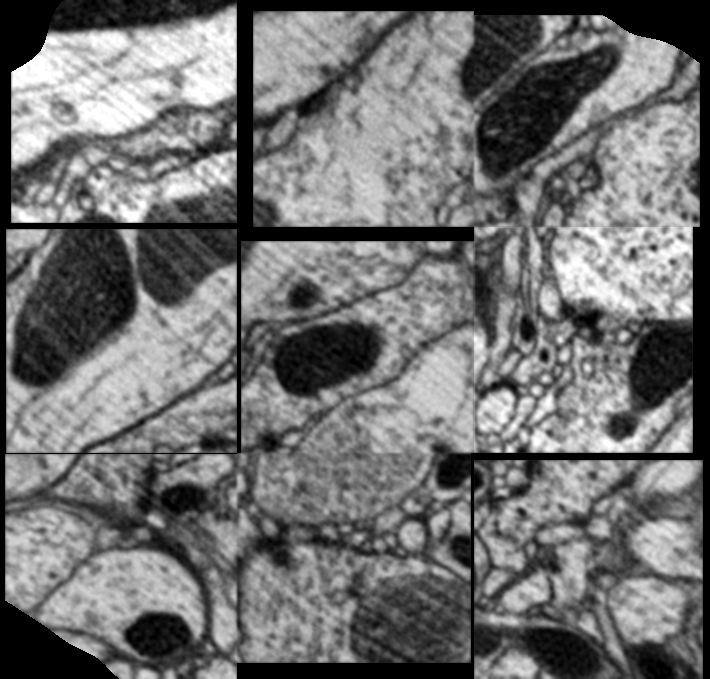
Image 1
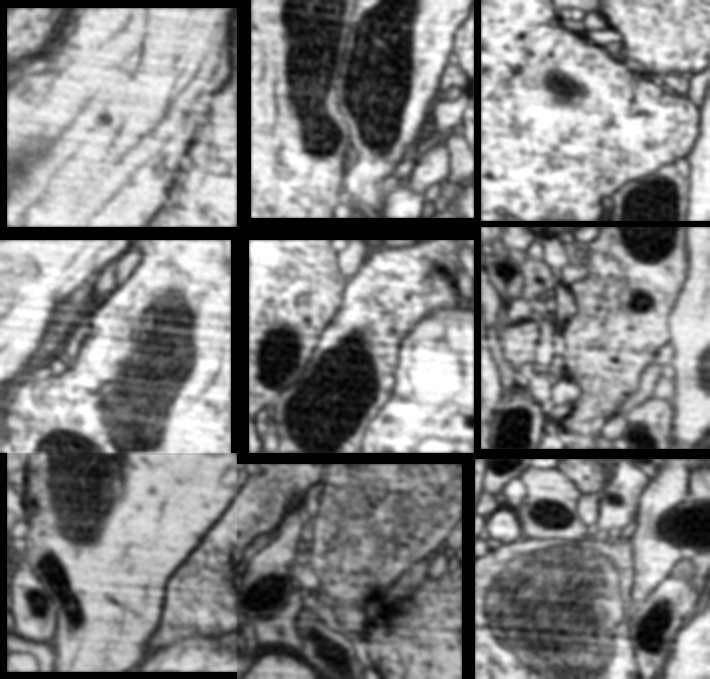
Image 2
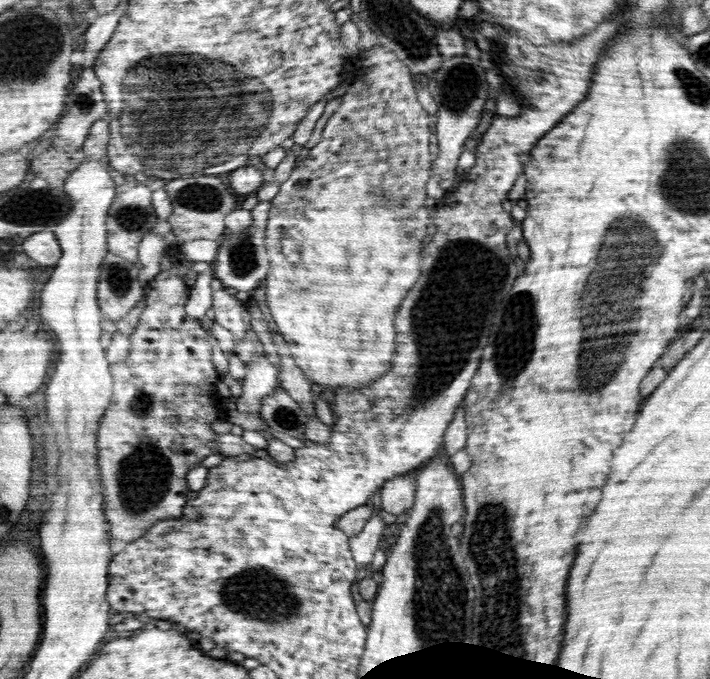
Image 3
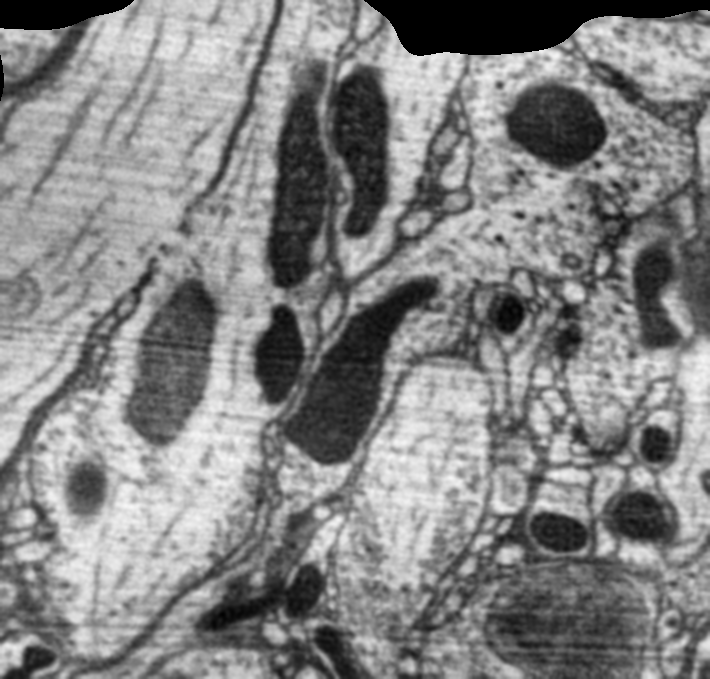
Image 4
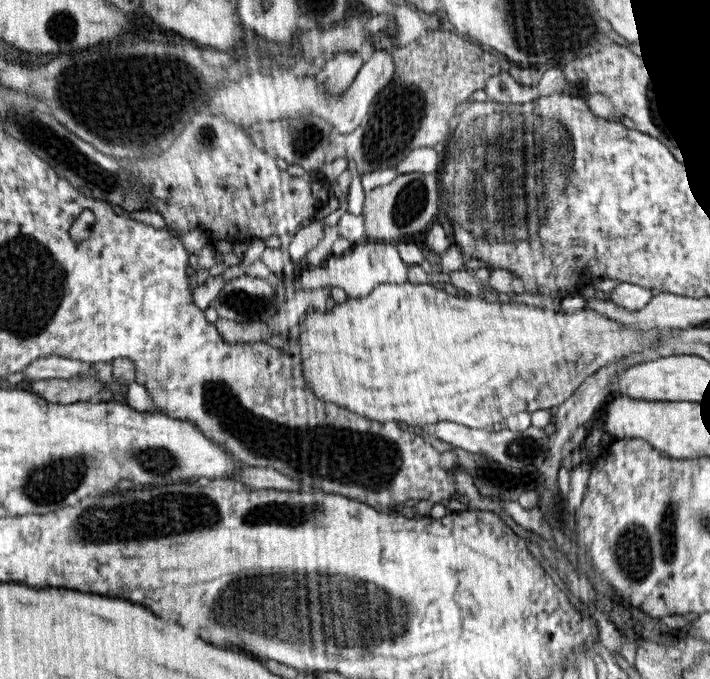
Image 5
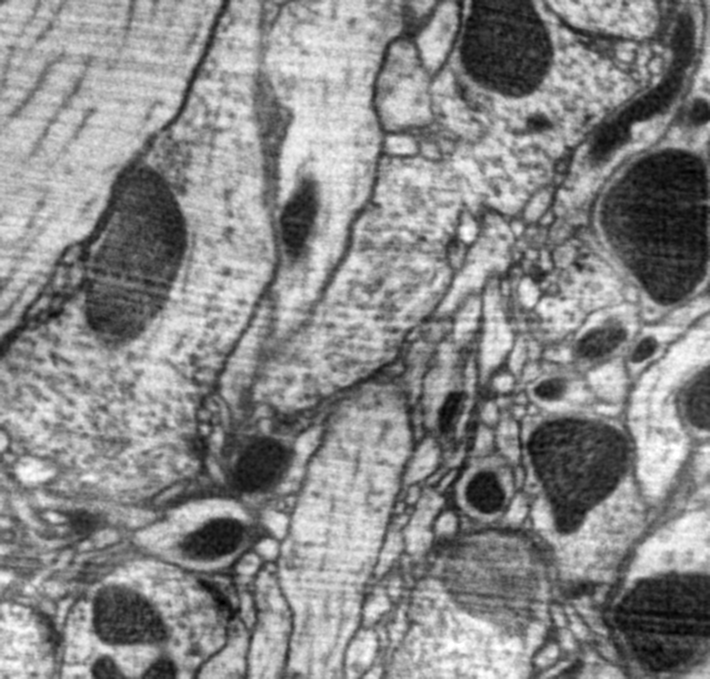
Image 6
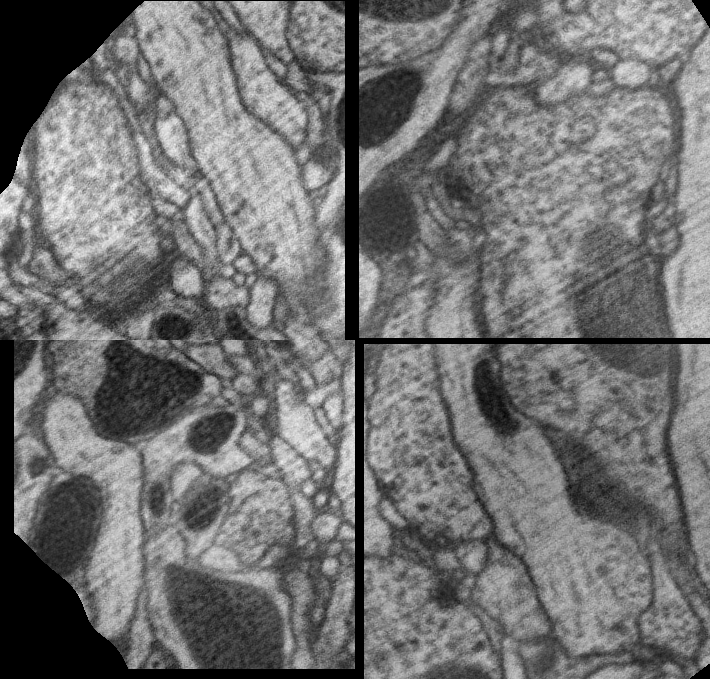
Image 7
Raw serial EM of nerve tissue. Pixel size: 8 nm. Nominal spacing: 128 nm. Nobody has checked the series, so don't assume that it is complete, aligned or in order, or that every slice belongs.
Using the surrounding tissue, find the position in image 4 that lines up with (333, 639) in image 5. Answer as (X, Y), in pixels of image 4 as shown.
(139, 358)

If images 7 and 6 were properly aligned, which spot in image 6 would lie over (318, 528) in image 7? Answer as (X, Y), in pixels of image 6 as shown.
(534, 250)

